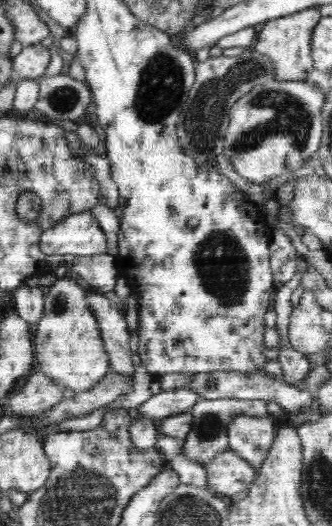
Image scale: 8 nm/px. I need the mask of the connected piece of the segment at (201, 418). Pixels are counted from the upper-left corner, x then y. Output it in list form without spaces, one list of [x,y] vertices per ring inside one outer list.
[[[199,399],[191,408],[192,413],[192,430],[188,432],[183,446],[181,448],[182,455],[198,461],[200,465],[208,464],[219,452],[229,448],[228,442],[228,424],[234,416],[254,416],[256,418],[264,418],[270,416],[265,400],[262,399]]]

